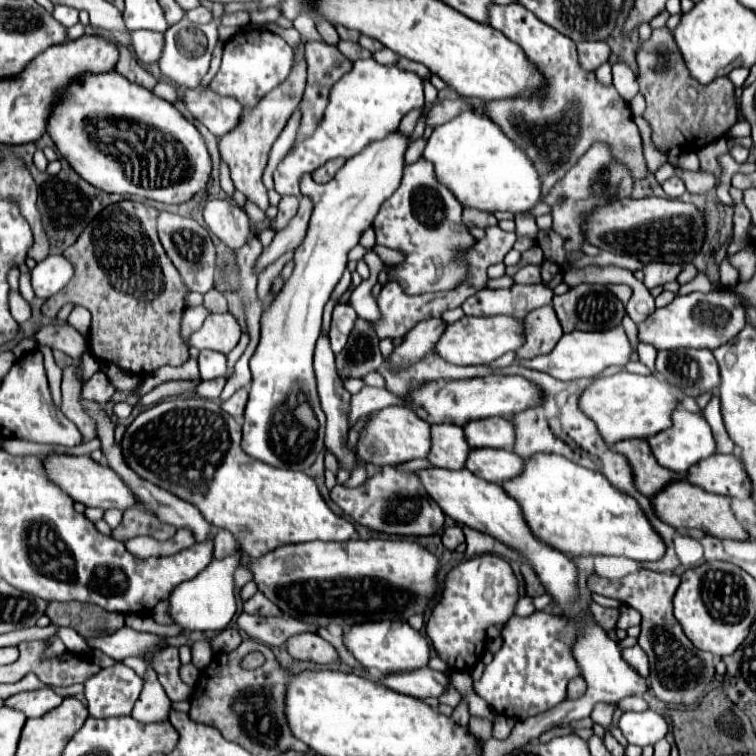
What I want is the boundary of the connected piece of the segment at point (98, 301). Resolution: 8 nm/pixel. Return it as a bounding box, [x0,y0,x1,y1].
[42,201,190,375]

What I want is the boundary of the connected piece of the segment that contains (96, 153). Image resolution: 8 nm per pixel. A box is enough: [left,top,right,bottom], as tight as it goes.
[48,71,212,203]

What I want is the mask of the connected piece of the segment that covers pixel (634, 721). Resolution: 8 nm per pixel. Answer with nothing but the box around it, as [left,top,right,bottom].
[618,709,668,747]

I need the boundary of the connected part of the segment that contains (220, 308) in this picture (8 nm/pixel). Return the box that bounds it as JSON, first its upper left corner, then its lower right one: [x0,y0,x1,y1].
[204,289,228,313]

